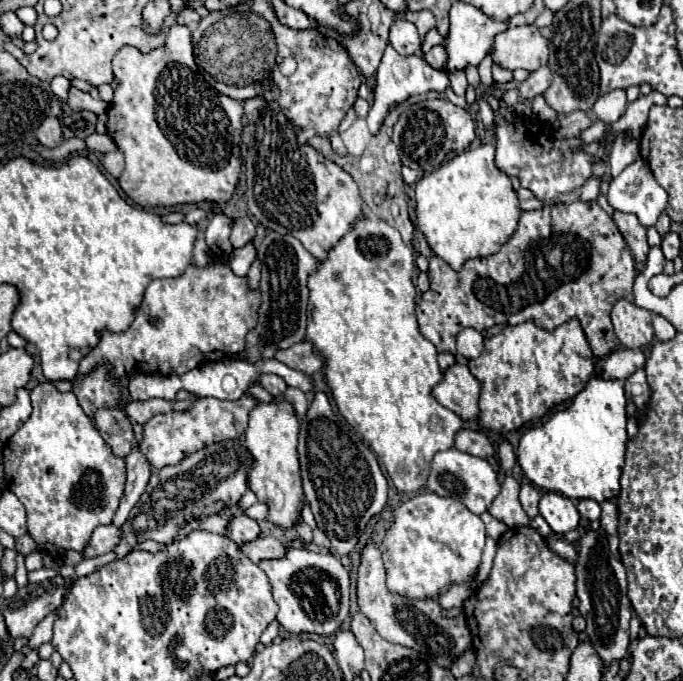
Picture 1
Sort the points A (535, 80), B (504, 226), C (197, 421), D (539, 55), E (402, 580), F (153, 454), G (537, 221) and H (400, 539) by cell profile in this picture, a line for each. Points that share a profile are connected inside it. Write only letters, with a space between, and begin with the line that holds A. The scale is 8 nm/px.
A
B
C F
D
E H
G

